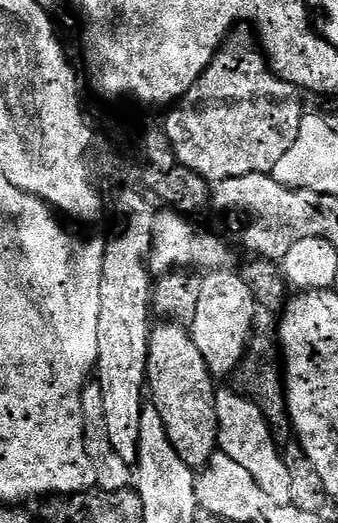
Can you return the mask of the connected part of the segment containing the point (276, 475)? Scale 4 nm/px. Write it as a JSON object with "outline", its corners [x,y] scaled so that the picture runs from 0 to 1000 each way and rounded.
{"outline":[[[692,748],[642,750],[639,795],[645,797],[648,836],[642,853],[654,864],[728,897],[751,920],[763,920],[763,935],[799,950],[825,969],[855,967],[864,960],[858,904],[843,872],[817,870],[817,849],[796,828],[796,816],[775,797],[772,784],[734,763],[716,761]]]}

